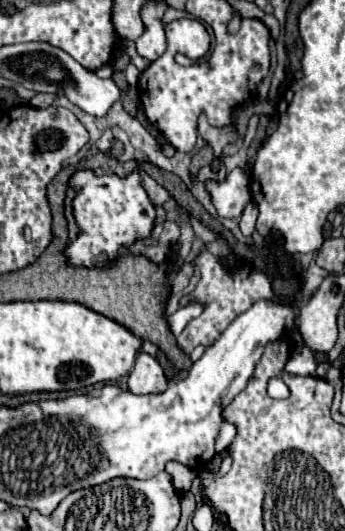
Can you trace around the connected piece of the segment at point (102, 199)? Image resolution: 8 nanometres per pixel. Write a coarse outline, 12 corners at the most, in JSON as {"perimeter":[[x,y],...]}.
{"perimeter":[[76,171],[82,231],[72,265],[110,265],[150,237],[156,211],[140,183]]}

